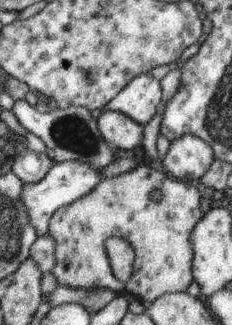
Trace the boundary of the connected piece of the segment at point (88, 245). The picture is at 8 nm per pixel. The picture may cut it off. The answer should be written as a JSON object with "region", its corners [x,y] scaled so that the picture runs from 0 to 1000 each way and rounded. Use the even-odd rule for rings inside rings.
{"region":[[[608,505],[560,529],[444,551],[392,591],[228,655],[207,702],[211,726],[237,738],[237,825],[224,840],[263,880],[341,892],[461,886],[500,905],[530,898],[591,917],[621,935],[677,923],[703,905],[806,895],[836,862],[823,818],[832,763],[815,726],[875,658],[866,594],[845,560],[733,545],[672,508]],[[659,588],[694,594],[690,618],[659,615]],[[478,729],[539,732],[578,769],[569,843],[543,871],[496,855],[457,791],[453,738]]]}

